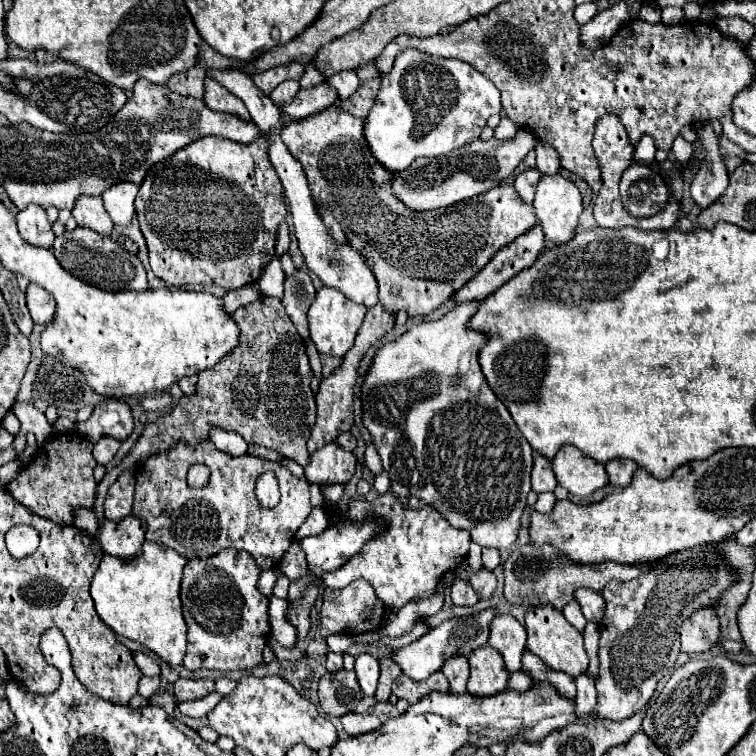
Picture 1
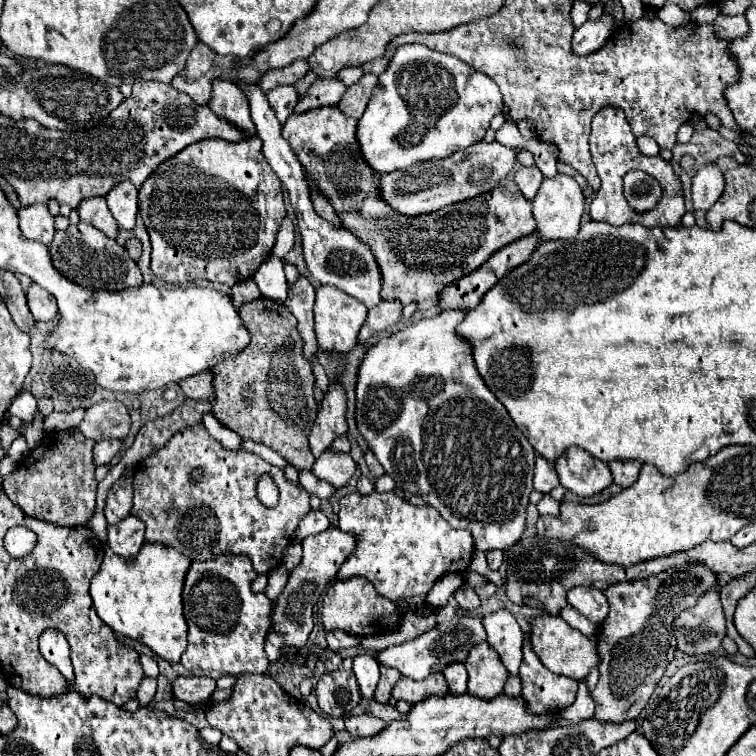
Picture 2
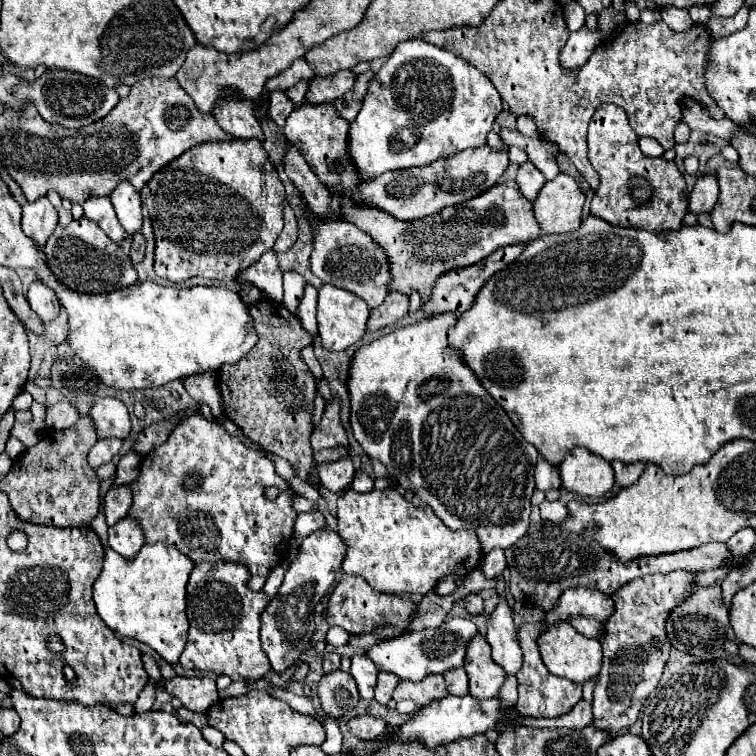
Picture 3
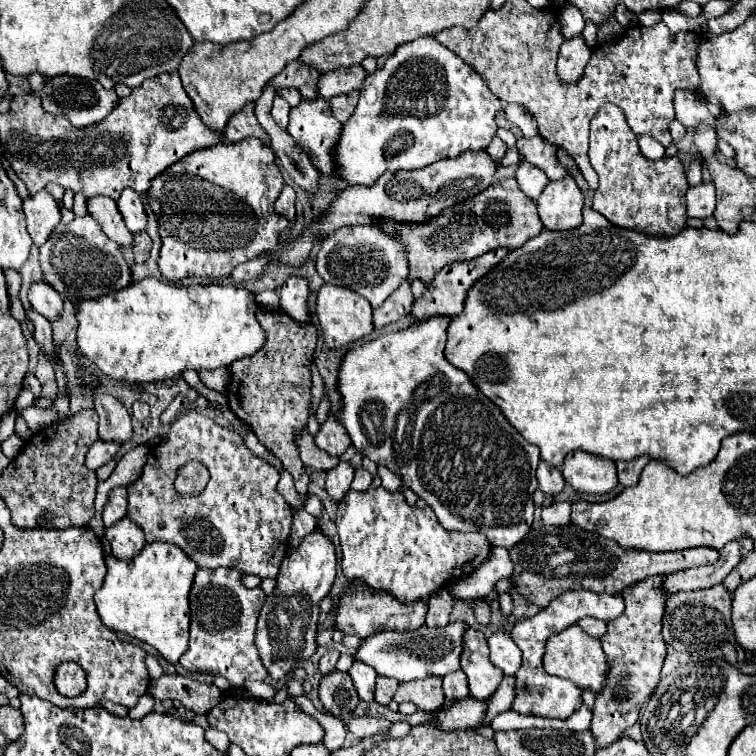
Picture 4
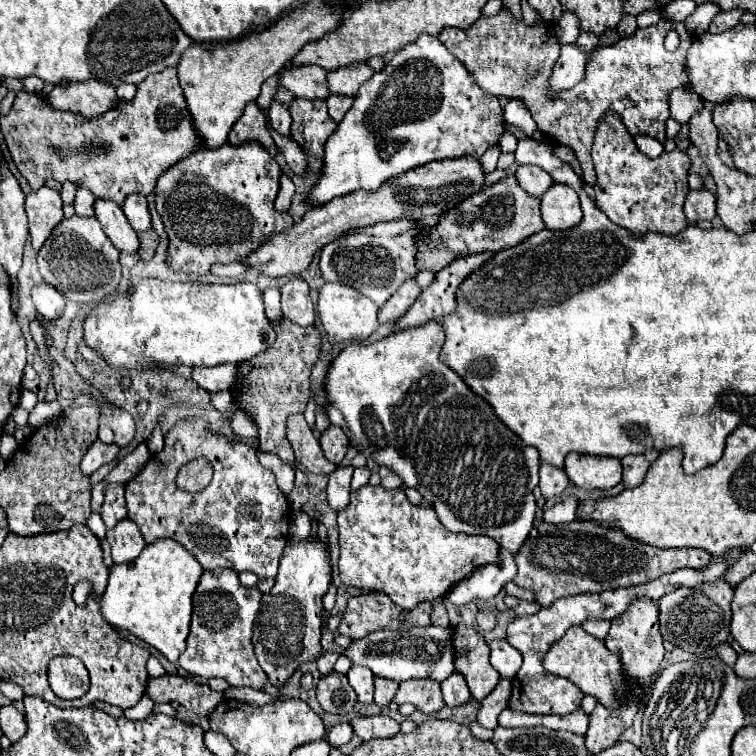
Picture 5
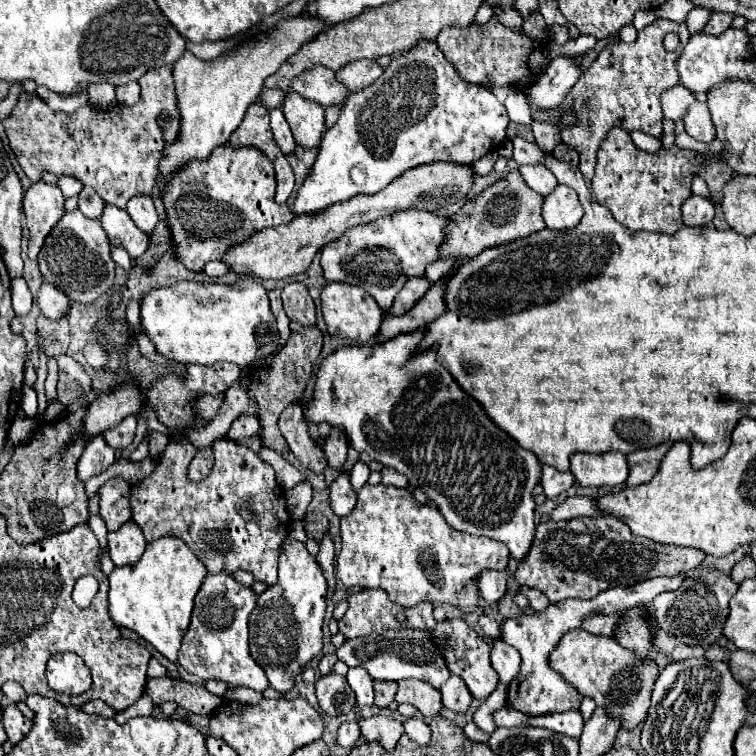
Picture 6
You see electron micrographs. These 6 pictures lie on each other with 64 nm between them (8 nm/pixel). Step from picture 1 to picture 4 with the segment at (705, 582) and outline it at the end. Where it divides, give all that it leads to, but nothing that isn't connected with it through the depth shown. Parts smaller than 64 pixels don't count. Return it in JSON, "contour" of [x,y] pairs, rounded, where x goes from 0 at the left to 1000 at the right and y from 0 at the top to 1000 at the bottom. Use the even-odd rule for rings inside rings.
{"contour":[[[857,765],[847,772],[828,778],[825,794],[828,807],[815,820],[804,823],[804,836],[794,844],[796,857],[804,868],[807,889],[799,905],[799,913],[788,921],[788,931],[783,939],[780,968],[788,974],[788,989],[802,989],[815,981],[825,966],[839,960],[844,952],[847,934],[865,915],[873,902],[873,886],[881,870],[881,852],[876,844],[876,812],[881,788],[876,783],[876,765]]]}

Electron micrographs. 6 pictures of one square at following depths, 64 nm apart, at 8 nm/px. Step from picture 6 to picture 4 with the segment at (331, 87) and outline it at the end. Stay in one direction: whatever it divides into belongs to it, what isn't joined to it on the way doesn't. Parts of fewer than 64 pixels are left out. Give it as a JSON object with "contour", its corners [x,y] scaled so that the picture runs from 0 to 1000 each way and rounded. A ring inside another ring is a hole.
{"contour":[[[386,79],[376,87],[376,93],[357,108],[365,119],[368,116],[392,116],[402,132],[413,132],[421,127],[418,111],[421,111],[423,95],[418,90],[410,90],[407,85],[397,79]]]}

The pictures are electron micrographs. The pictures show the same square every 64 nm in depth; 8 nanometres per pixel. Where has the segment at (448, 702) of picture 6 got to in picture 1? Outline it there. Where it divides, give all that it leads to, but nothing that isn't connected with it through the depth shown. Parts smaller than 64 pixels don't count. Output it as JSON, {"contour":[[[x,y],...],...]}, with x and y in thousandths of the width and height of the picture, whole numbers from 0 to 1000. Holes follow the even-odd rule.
{"contour":[[[603,868],[587,876],[585,892],[595,902],[595,915],[598,918],[614,918],[616,915],[616,902],[619,902],[619,873],[614,868]]]}

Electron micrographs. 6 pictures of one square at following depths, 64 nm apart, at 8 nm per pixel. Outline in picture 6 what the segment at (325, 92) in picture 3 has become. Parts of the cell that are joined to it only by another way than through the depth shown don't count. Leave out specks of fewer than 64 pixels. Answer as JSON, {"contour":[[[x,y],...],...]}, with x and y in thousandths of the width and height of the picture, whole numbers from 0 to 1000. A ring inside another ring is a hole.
{"contour":[[[471,79],[466,85],[458,85],[452,93],[447,93],[444,101],[450,108],[458,111],[463,122],[471,122],[492,111],[492,106],[497,106],[505,95],[508,90],[497,79]]]}

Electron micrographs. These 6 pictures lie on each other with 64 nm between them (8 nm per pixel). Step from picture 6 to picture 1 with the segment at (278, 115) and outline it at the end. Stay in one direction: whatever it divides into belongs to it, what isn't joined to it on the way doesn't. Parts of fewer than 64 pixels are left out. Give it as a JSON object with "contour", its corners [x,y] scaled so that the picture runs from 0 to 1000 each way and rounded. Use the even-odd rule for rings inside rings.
{"contour":[[[378,106],[376,111],[368,111],[368,114],[354,124],[354,130],[360,130],[368,143],[373,143],[376,138],[384,138],[384,135],[386,135],[386,130],[389,130],[392,122],[394,122],[394,116],[397,116],[397,114],[394,114],[392,106]]]}

